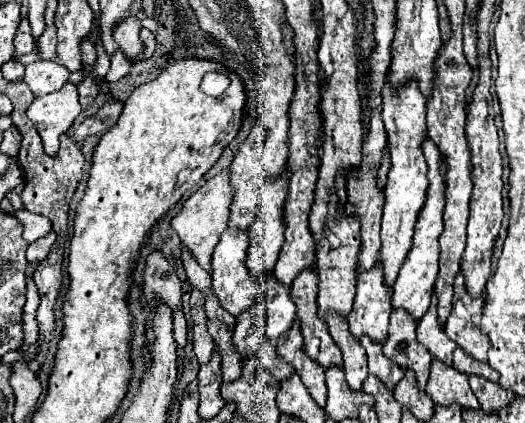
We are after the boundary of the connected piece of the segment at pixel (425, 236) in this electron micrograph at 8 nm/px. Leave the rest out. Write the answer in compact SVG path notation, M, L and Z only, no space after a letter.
M428 138L422 144L426 162L428 162L428 180L430 180L430 188L428 188L428 200L426 200L426 208L422 208L420 216L418 216L418 224L414 230L414 244L400 268L400 274L394 282L394 292L392 292L392 308L402 308L404 312L408 312L416 322L426 314L428 306L430 306L430 298L432 298L432 288L434 288L434 280L438 274L438 236L442 232L442 210L444 210L444 182L440 176L440 168L438 168L438 148L436 144Z

